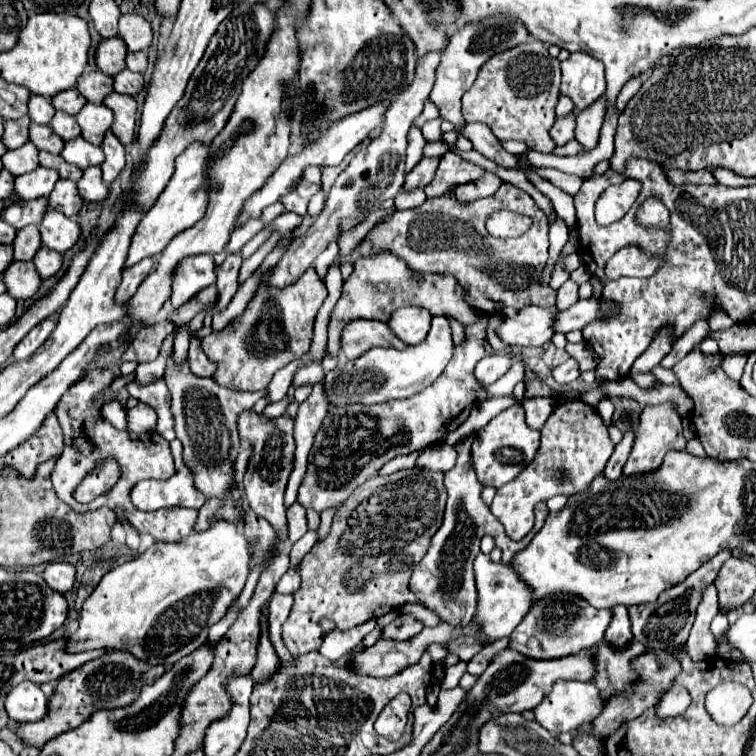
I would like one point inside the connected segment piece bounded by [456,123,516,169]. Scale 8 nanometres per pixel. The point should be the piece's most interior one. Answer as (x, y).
(483, 139)

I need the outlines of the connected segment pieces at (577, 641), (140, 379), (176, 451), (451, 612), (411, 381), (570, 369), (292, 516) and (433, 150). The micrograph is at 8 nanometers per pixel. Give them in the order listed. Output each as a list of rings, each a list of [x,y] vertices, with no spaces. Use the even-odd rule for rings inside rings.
[[[548,595],[540,603],[534,603],[522,623],[510,635],[510,649],[532,659],[556,659],[574,655],[580,649],[594,647],[604,639],[604,633],[612,621],[612,609],[596,609],[584,603],[578,595]]]
[[[168,337],[164,341],[164,347],[162,347],[162,353],[158,359],[154,359],[150,365],[138,365],[136,373],[134,373],[134,381],[138,385],[148,385],[148,383],[154,383],[156,379],[160,379],[164,375],[164,367],[166,367],[166,359],[168,359],[168,353],[172,349],[172,337]]]
[[[180,439],[170,442],[171,452],[176,461],[176,473],[164,481],[140,481],[132,489],[132,503],[144,511],[156,511],[162,507],[194,507],[200,509],[204,505],[204,495],[196,491],[192,473],[182,461],[182,443]]]
[[[472,435],[466,437],[462,443],[456,445],[458,451],[458,461],[456,467],[450,469],[444,477],[444,485],[448,489],[448,505],[444,513],[444,523],[440,531],[432,537],[432,545],[424,559],[416,565],[412,579],[410,579],[410,589],[416,593],[416,601],[426,605],[428,609],[436,611],[446,623],[458,627],[464,625],[464,621],[472,619],[472,613],[476,611],[476,583],[474,583],[474,569],[472,561],[478,555],[480,549],[480,539],[482,535],[489,534],[495,540],[495,545],[502,550],[501,562],[510,565],[524,547],[528,547],[532,537],[538,533],[538,529],[544,525],[544,517],[548,517],[546,503],[536,505],[536,523],[532,531],[522,539],[514,541],[508,539],[504,525],[498,523],[498,519],[492,515],[490,507],[486,507],[480,499],[482,483],[476,479],[474,471],[470,469],[470,445],[472,445]]]
[[[433,316],[428,337],[414,347],[408,347],[404,351],[396,349],[370,349],[356,361],[350,361],[342,367],[342,371],[334,369],[328,371],[324,377],[328,401],[332,405],[344,405],[344,403],[384,403],[390,399],[406,399],[410,395],[420,393],[432,381],[444,371],[448,361],[452,359],[454,343],[452,343],[452,331],[450,323],[444,316]],[[330,391],[336,399],[330,399]]]
[[[568,357],[562,365],[558,365],[554,371],[552,371],[554,379],[564,385],[564,383],[574,383],[578,377],[580,377],[580,371],[578,371],[578,361],[574,357]]]
[[[292,503],[292,507],[288,507],[288,539],[292,543],[296,543],[304,533],[308,531],[306,525],[306,509],[300,507],[300,503]]]
[[[427,141],[423,156],[441,158],[447,151],[448,147],[447,145],[444,145],[444,143],[432,143],[430,141]]]

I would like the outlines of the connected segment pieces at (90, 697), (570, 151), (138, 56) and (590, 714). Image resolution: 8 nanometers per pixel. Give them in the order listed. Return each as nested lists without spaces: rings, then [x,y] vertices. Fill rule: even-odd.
[[[110,651],[90,663],[78,667],[76,671],[62,677],[56,685],[56,693],[48,699],[48,715],[42,721],[26,723],[18,729],[18,737],[34,747],[42,747],[48,739],[80,727],[80,723],[88,721],[88,715],[98,709],[112,709],[128,705],[136,699],[142,685],[152,683],[156,677],[164,673],[164,665],[150,665],[142,663],[134,655],[124,651]]]
[[[572,139],[564,147],[556,147],[552,153],[556,153],[556,155],[582,155],[584,147],[580,143],[574,143],[574,139]]]
[[[138,51],[138,53],[128,53],[126,55],[126,67],[128,69],[138,71],[138,73],[144,73],[146,71],[146,65],[148,65],[146,51]]]
[[[558,681],[534,709],[534,715],[544,729],[556,735],[594,721],[602,709],[604,701],[594,683]]]

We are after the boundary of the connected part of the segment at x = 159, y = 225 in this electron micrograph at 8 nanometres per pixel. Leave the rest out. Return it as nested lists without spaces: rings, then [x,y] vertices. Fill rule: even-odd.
[[[194,143],[176,159],[176,171],[168,187],[162,191],[154,207],[142,217],[142,221],[136,227],[136,233],[132,237],[132,245],[128,251],[128,259],[126,259],[126,267],[136,265],[144,257],[154,257],[162,253],[162,249],[172,241],[174,235],[192,227],[200,217],[204,217],[204,211],[208,205],[208,185],[204,185],[204,179],[206,179],[204,169],[206,169],[208,157],[210,157],[208,147]]]

